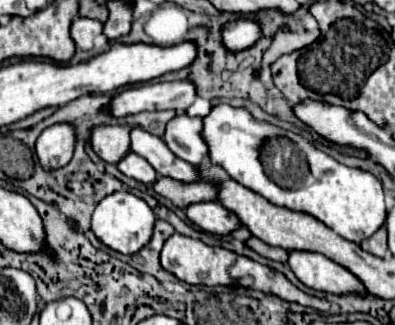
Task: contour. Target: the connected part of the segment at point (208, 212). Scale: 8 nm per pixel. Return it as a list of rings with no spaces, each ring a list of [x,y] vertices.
[[[217,201],[193,203],[193,205],[189,205],[185,209],[185,215],[199,229],[209,231],[209,233],[215,233],[215,235],[225,235],[225,233],[231,233],[233,229],[241,227],[241,223],[237,221],[237,217],[231,211],[227,211]]]

